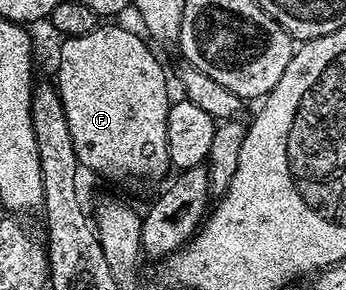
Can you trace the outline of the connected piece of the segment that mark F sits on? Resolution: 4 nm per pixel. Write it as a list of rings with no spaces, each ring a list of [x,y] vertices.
[[[98,25],[90,33],[82,33],[82,37],[67,37],[60,47],[60,64],[56,67],[54,82],[60,92],[60,100],[66,109],[66,125],[70,125],[70,137],[74,141],[76,162],[81,168],[89,167],[100,175],[109,175],[112,179],[156,179],[164,170],[169,170],[168,146],[166,145],[166,117],[170,106],[168,99],[168,79],[164,76],[164,67],[156,60],[149,44],[139,39],[132,31],[124,27],[104,27]]]

